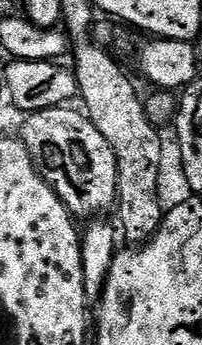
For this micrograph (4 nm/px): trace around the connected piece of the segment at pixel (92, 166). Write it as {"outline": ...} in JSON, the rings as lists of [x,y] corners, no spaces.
{"outline":[[[56,105],[50,109],[37,109],[34,113],[25,113],[23,119],[25,122],[21,125],[21,133],[19,132],[19,140],[24,145],[27,155],[31,159],[31,163],[37,169],[37,174],[46,181],[55,191],[55,195],[59,195],[59,199],[69,208],[69,212],[73,214],[74,218],[84,219],[92,218],[94,215],[101,215],[104,209],[112,210],[117,203],[117,160],[115,153],[111,151],[111,145],[107,143],[107,139],[103,139],[103,135],[99,135],[99,127],[95,127],[95,123],[91,123],[91,119],[80,108],[69,109],[73,107],[66,107],[65,105]]]}

